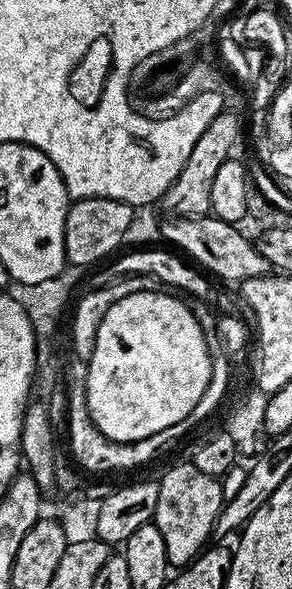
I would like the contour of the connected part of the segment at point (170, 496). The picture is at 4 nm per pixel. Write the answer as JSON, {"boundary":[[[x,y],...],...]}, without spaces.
{"boundary":[[[190,464],[171,466],[158,479],[157,508],[155,509],[155,527],[165,539],[165,552],[169,556],[172,567],[186,568],[203,553],[212,541],[212,530],[215,521],[223,511],[223,483],[213,476],[205,476],[205,472],[197,472]]]}

